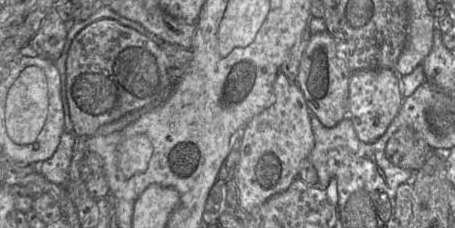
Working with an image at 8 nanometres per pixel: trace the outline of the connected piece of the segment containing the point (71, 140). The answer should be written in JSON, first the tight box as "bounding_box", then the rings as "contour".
{"bounding_box":[40,132,75,189],"contour":[[[63,132],[53,156],[40,163],[40,173],[50,182],[64,186],[65,189],[75,142],[74,132]]]}

